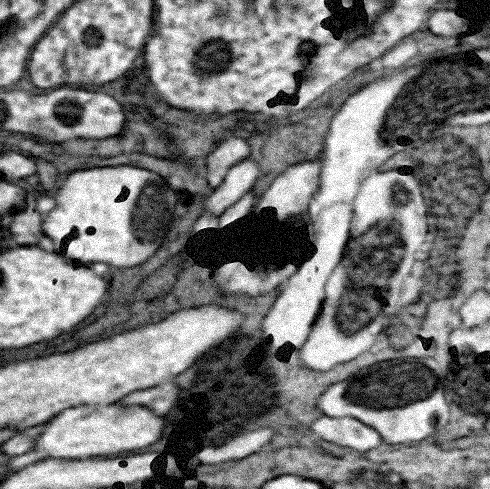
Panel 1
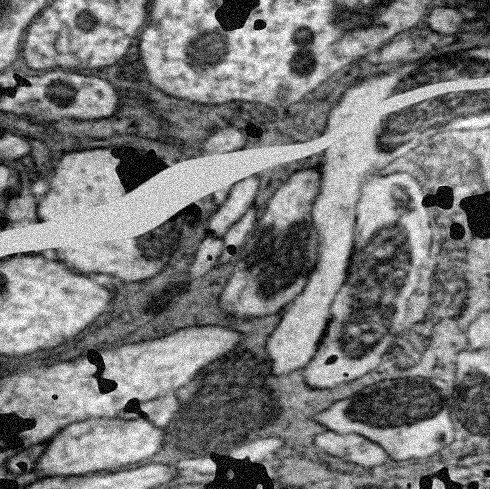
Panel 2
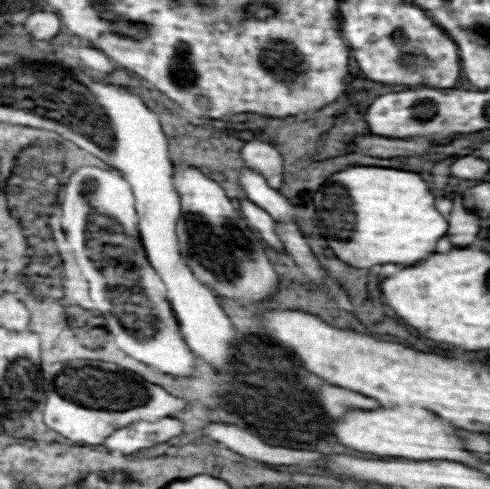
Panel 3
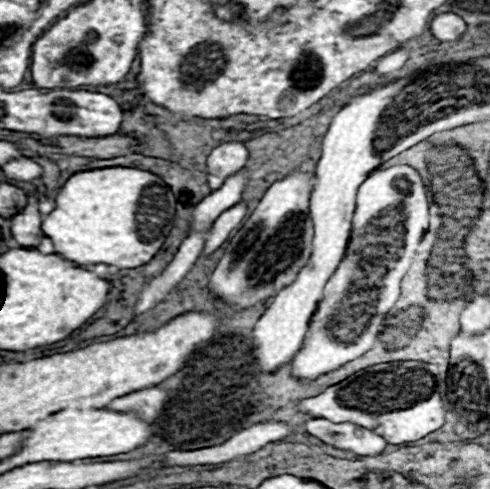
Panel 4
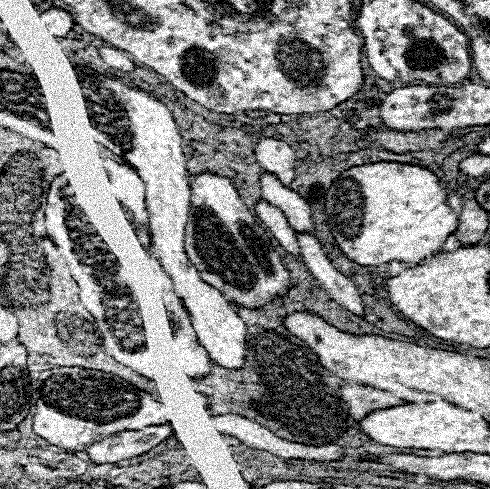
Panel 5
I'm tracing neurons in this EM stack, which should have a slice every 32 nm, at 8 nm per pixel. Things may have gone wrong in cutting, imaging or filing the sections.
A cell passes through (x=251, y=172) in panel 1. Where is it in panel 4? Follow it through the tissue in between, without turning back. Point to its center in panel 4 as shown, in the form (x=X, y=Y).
(x=231, y=194)

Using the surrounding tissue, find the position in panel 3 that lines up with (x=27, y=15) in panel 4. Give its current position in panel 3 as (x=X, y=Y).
(x=462, y=15)

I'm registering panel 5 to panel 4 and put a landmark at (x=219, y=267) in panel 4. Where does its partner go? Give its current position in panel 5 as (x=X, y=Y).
(x=278, y=264)

